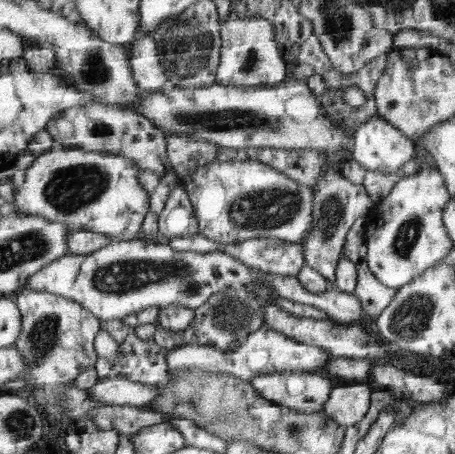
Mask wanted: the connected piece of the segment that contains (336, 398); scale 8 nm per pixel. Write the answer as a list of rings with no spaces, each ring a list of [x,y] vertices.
[[[370,383],[335,386],[324,410],[346,428],[359,424],[370,411],[373,390]]]

